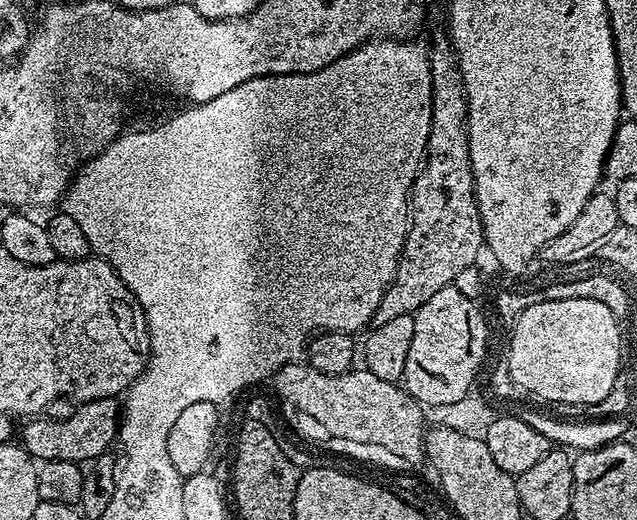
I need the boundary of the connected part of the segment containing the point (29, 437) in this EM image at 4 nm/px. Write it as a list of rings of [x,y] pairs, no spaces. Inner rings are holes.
[[[103,397],[97,401],[77,404],[74,415],[70,415],[70,419],[49,421],[44,415],[33,416],[23,422],[24,430],[21,433],[19,430],[18,437],[25,451],[37,462],[91,463],[95,457],[101,457],[103,453],[107,453],[113,448],[120,431],[121,420],[121,402],[115,397]]]

